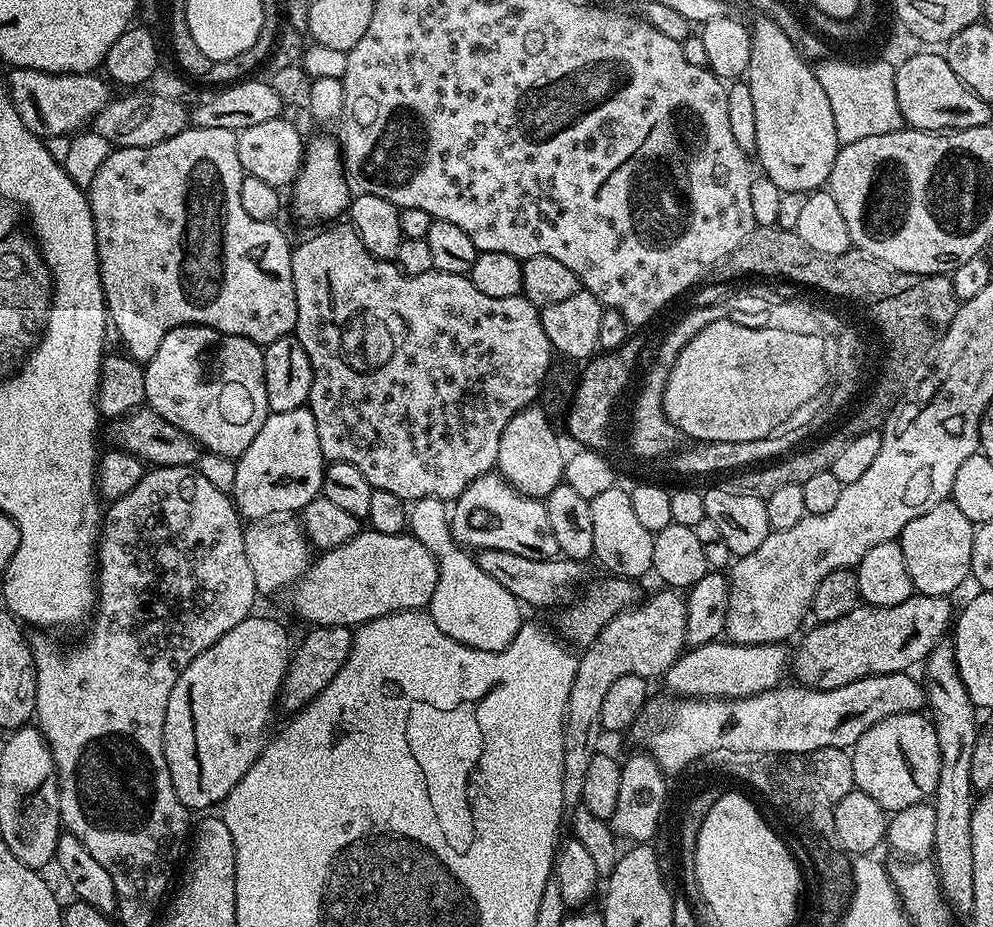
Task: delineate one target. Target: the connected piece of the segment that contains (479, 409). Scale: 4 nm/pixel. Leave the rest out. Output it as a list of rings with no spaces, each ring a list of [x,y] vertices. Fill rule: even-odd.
[[[336,222],[325,228],[328,228],[325,232],[320,232],[317,236],[312,236],[309,240],[302,241],[300,245],[297,243],[292,249],[292,257],[290,258],[292,281],[294,282],[294,298],[296,299],[296,327],[294,335],[297,342],[302,346],[302,350],[306,350],[306,358],[310,358],[310,366],[312,367],[312,385],[310,386],[306,407],[314,414],[314,422],[318,426],[318,446],[322,450],[325,461],[350,462],[350,466],[355,466],[362,473],[362,478],[366,478],[366,482],[372,484],[373,489],[390,491],[391,494],[396,494],[398,498],[405,502],[413,502],[422,498],[436,498],[445,502],[455,502],[462,494],[462,490],[466,490],[466,486],[470,486],[470,482],[474,482],[474,478],[478,478],[482,474],[491,472],[496,468],[498,442],[502,442],[502,430],[506,430],[506,422],[510,422],[510,418],[514,418],[514,414],[518,414],[522,409],[535,405],[541,395],[546,374],[554,363],[554,353],[550,338],[546,338],[546,330],[542,330],[540,309],[535,308],[522,294],[511,296],[510,298],[490,298],[490,294],[482,294],[482,290],[478,290],[478,286],[474,286],[474,282],[467,275],[459,276],[458,274],[433,270],[426,274],[408,276],[395,262],[374,258],[374,254],[370,254],[370,250],[366,250],[362,238],[358,236],[356,229],[352,227],[351,223]]]

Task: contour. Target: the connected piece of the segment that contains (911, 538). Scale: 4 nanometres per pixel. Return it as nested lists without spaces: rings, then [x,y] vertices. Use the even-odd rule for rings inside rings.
[[[952,499],[930,506],[926,514],[918,514],[914,522],[906,522],[899,534],[902,546],[902,558],[906,558],[906,570],[910,570],[910,582],[913,589],[921,596],[951,597],[964,583],[969,583],[972,567],[970,550],[974,550],[976,528],[958,510]]]

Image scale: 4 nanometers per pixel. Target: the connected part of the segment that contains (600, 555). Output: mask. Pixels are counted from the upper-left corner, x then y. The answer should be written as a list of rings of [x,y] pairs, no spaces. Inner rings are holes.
[[[613,486],[598,498],[589,500],[591,529],[594,532],[592,556],[610,576],[621,576],[627,580],[639,581],[640,576],[652,572],[654,562],[654,533],[641,526],[630,503],[627,487]]]

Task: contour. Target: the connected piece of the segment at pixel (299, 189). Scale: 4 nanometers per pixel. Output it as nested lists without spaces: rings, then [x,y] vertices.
[[[316,136],[307,141],[304,150],[304,162],[300,165],[300,172],[291,185],[292,208],[300,220],[308,224],[316,224],[319,220],[332,222],[349,211],[350,181],[344,165],[342,144],[332,136]]]

